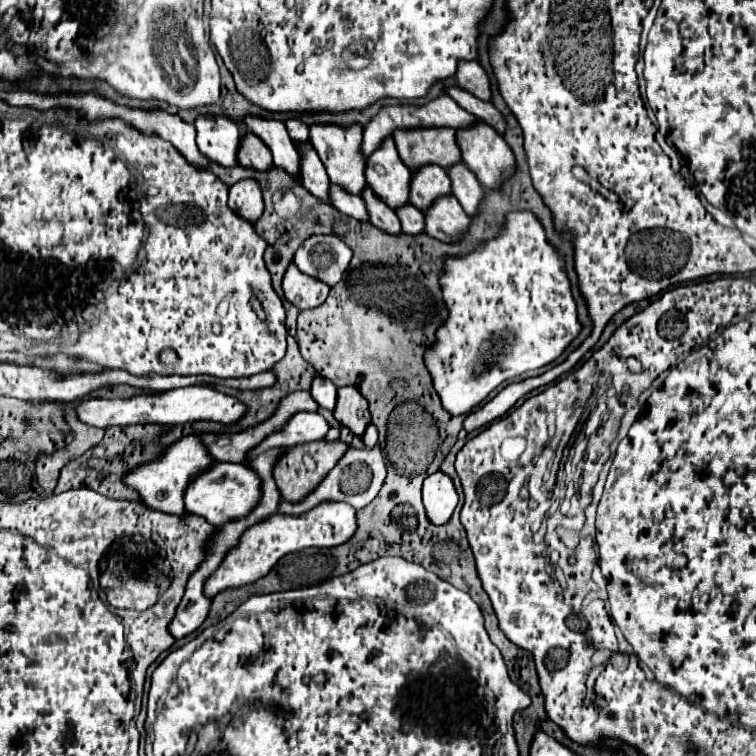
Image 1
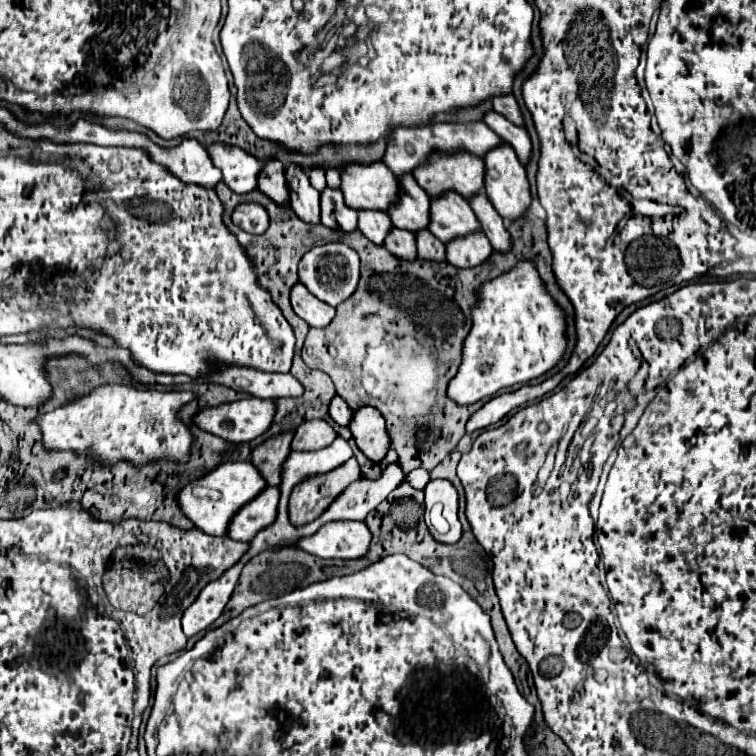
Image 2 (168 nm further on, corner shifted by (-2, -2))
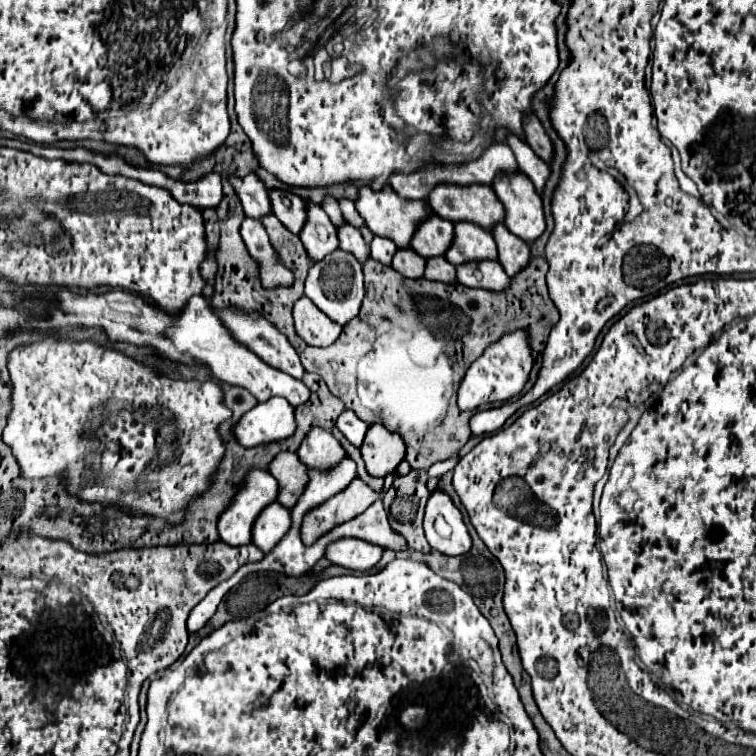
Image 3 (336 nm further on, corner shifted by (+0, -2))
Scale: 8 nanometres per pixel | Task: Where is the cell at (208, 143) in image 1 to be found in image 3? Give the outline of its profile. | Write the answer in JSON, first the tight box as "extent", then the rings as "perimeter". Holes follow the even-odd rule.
{"extent":[230,173,272,219],"perimeter":[[[254,173],[246,175],[244,179],[230,177],[230,183],[234,185],[234,189],[244,205],[246,217],[262,219],[264,215],[272,213],[272,203],[268,199],[268,191],[266,191],[264,183]]]}

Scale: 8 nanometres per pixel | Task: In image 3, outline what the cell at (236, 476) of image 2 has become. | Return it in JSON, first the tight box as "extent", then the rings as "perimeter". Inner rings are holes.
{"extent":[218,471,278,545],"perimeter":[[[250,471],[234,503],[220,515],[218,533],[228,545],[248,545],[252,541],[252,523],[268,503],[276,501],[278,483],[268,471]]]}

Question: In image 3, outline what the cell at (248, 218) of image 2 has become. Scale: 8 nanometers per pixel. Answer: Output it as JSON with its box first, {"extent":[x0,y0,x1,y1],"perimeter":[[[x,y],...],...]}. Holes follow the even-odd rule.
{"extent":[242,217,292,289],"perimeter":[[[246,217],[242,223],[242,239],[248,247],[250,257],[260,267],[260,283],[264,289],[278,289],[278,287],[292,287],[292,271],[284,267],[280,255],[272,249],[268,241],[268,233],[262,223],[256,219]]]}

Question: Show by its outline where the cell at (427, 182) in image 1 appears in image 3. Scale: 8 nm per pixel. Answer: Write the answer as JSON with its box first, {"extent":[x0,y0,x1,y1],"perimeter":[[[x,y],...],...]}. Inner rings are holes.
{"extent":[446,223,498,267],"perimeter":[[[454,223],[454,243],[446,253],[446,259],[458,267],[458,263],[474,263],[474,261],[488,261],[498,259],[494,237],[476,227],[474,223]]]}

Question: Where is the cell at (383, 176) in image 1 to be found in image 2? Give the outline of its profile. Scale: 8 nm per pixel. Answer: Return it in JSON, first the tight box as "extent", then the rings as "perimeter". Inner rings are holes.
{"extent":[388,175,430,233],"perimeter":[[[402,175],[398,179],[400,189],[404,189],[404,195],[400,193],[398,203],[392,203],[392,209],[388,209],[388,215],[394,223],[394,227],[408,229],[416,233],[418,229],[424,229],[428,223],[428,209],[430,209],[430,195],[418,187],[416,179],[412,175]]]}

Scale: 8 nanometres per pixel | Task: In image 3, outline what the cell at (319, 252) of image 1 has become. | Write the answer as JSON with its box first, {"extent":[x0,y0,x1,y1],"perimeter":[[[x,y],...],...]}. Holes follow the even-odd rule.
{"extent":[304,249,364,327],"perimeter":[[[338,249],[338,251],[330,253],[324,261],[314,263],[310,267],[304,293],[322,313],[326,313],[334,323],[344,327],[344,323],[350,323],[360,313],[360,305],[362,305],[362,299],[364,299],[362,267],[360,267],[360,263],[356,261],[354,255]]]}

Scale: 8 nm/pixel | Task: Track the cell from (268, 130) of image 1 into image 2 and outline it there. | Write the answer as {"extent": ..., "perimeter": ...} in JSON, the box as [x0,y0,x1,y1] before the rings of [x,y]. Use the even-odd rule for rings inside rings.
{"extent":[286,165,320,223],"perimeter":[[[286,165],[286,187],[290,191],[290,207],[306,223],[320,221],[320,193],[310,185],[300,165]]]}

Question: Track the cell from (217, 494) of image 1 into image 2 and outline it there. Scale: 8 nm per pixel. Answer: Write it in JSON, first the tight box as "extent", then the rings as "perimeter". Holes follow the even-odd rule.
{"extent":[226,487,280,541],"perimeter":[[[264,487],[262,495],[258,499],[252,499],[252,503],[246,503],[234,519],[230,519],[230,527],[226,529],[226,535],[236,541],[250,541],[262,527],[270,525],[276,519],[276,505],[278,505],[280,491],[276,487]]]}

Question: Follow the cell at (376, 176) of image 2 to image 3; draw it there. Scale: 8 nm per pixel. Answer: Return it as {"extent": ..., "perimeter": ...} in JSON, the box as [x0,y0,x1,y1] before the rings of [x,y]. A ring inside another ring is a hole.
{"extent":[356,187,432,247],"perimeter":[[[362,187],[356,199],[356,209],[358,213],[364,217],[366,225],[370,227],[370,231],[378,237],[388,237],[396,243],[396,247],[410,247],[412,235],[416,233],[416,227],[420,225],[420,221],[424,221],[428,215],[432,215],[430,207],[426,205],[426,201],[406,201],[400,199],[392,187],[384,187],[382,191],[372,191],[370,187]]]}

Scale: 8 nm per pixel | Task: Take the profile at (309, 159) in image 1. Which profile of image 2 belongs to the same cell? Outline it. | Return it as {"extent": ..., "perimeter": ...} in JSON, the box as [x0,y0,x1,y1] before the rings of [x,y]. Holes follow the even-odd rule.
{"extent":[320,187,356,231],"perimeter":[[[324,187],[320,193],[320,211],[322,211],[322,225],[330,229],[354,231],[356,229],[356,211],[346,207],[342,193],[332,187]]]}

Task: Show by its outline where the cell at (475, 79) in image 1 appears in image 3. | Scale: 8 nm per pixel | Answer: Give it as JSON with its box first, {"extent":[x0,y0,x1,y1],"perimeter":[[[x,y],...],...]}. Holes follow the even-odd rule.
{"extent":[524,115,554,163],"perimeter":[[[530,115],[524,119],[524,131],[528,137],[528,145],[532,147],[532,151],[546,163],[552,163],[554,159],[554,145],[552,139],[546,135],[546,129],[542,127],[542,123],[538,121],[538,117]]]}

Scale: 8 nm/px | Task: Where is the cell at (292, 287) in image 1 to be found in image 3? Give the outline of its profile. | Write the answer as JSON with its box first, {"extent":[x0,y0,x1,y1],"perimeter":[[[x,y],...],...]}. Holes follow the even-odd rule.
{"extent":[294,297,342,347],"perimeter":[[[302,297],[294,305],[294,325],[296,333],[312,347],[328,347],[338,337],[342,327],[332,323],[308,297]]]}

